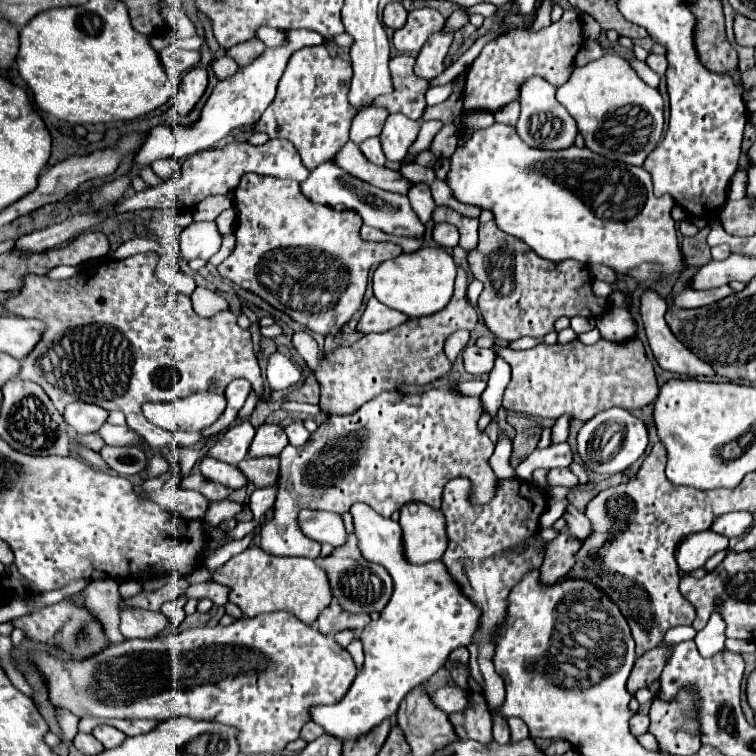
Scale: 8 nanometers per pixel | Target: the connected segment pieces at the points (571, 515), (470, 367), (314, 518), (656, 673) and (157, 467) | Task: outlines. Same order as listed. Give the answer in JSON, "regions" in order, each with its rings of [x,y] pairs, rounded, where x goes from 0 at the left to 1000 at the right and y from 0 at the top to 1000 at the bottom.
{"regions":[[[[753,669],[753,675],[747,677],[745,683],[750,688],[750,696],[755,701],[755,706],[766,714],[776,714],[776,709],[782,709],[784,698],[782,698],[782,690],[776,688],[776,683],[771,677],[766,677],[761,669]]],[[[615,458],[615,463],[612,463],[612,484],[626,497],[649,492],[652,479],[655,479],[652,463],[639,463],[631,458]]],[[[398,675],[396,693],[409,712],[419,717],[433,717],[440,725],[448,725],[459,717],[459,701],[456,701],[454,685],[443,677]]],[[[869,854],[840,873],[835,894],[829,899],[829,913],[835,918],[845,910],[856,910],[861,902],[866,902],[874,894],[877,878],[882,878],[882,862],[888,862],[885,854]]],[[[202,603],[197,622],[194,622],[194,632],[208,632],[213,627],[218,627],[224,622],[224,611],[216,603]]]]}

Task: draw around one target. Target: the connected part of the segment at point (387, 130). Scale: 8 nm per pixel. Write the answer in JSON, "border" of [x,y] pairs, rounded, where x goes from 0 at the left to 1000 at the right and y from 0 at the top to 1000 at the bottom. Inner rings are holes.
{"border":[[[515,151],[507,175],[501,180],[512,212],[530,214],[538,206],[541,193],[549,188],[552,177],[554,177],[554,161],[533,151]]]}

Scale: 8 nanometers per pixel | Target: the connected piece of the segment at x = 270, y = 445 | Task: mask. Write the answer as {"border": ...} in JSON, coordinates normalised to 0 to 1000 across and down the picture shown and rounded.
{"border":[[[348,561],[340,566],[337,582],[329,593],[329,603],[369,603],[369,598],[382,587],[380,574],[366,561]]]}

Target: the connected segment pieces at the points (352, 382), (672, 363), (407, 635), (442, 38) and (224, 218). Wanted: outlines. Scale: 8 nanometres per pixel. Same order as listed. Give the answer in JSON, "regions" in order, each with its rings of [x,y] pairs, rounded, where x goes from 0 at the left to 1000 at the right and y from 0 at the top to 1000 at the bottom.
{"regions":[[[[610,352],[604,354],[604,370],[602,370],[602,389],[597,399],[562,421],[544,421],[528,434],[512,437],[512,439],[493,439],[483,442],[478,450],[472,450],[467,458],[448,458],[440,468],[425,474],[422,458],[406,439],[390,439],[388,442],[388,458],[403,476],[403,481],[417,492],[422,508],[425,508],[425,545],[440,550],[440,548],[467,548],[478,534],[488,532],[491,526],[501,524],[509,516],[525,516],[528,508],[567,508],[594,492],[597,476],[586,466],[589,447],[602,437],[626,437],[634,426],[636,415],[631,407],[626,407],[618,394],[618,357]]],[[[856,384],[851,392],[848,392],[848,418],[851,418],[851,429],[853,429],[853,439],[856,439],[856,450],[858,450],[858,458],[864,463],[864,471],[869,476],[869,481],[882,489],[882,492],[890,492],[890,495],[909,495],[914,500],[922,500],[922,497],[946,497],[946,489],[925,476],[919,468],[914,468],[893,444],[890,439],[885,437],[882,426],[880,426],[880,413],[882,413],[882,402],[880,397],[866,386],[866,384]]],[[[467,667],[464,680],[478,733],[485,741],[509,749],[522,778],[501,820],[485,825],[478,836],[483,881],[472,892],[459,921],[446,931],[411,937],[414,955],[425,958],[433,971],[448,974],[451,979],[475,976],[509,950],[520,947],[530,926],[586,884],[602,857],[623,852],[624,839],[636,820],[636,804],[623,799],[583,741],[560,749],[538,743],[533,730],[533,704],[525,690],[501,683],[485,667]]],[[[575,42],[565,58],[557,63],[554,74],[552,74],[552,82],[549,82],[549,98],[554,103],[562,103],[562,106],[570,106],[575,101],[581,101],[586,93],[589,93],[589,74],[591,74],[591,66],[597,61],[597,50],[599,45],[586,45],[586,42]]],[[[300,275],[287,286],[287,299],[290,299],[290,307],[295,310],[295,315],[306,315],[308,312],[311,291],[313,291],[313,278],[311,275]]]]}

